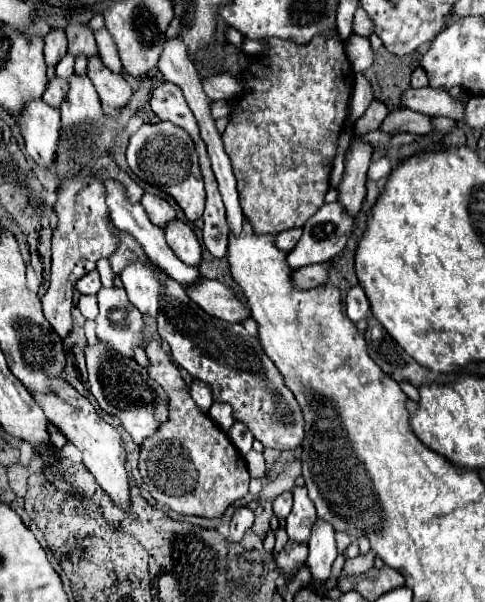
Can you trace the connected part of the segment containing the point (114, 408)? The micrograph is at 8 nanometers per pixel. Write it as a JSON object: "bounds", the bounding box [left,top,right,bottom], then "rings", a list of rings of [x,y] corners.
{"bounds":[86,343,168,445],"rings":[[[98,343],[94,347],[86,347],[86,365],[90,393],[96,397],[104,413],[120,419],[122,427],[132,435],[136,445],[142,445],[146,437],[154,435],[154,431],[158,431],[158,427],[166,423],[168,395],[156,381],[150,381],[148,371],[140,367],[134,359],[122,357],[116,351],[110,351],[104,343]]]}

